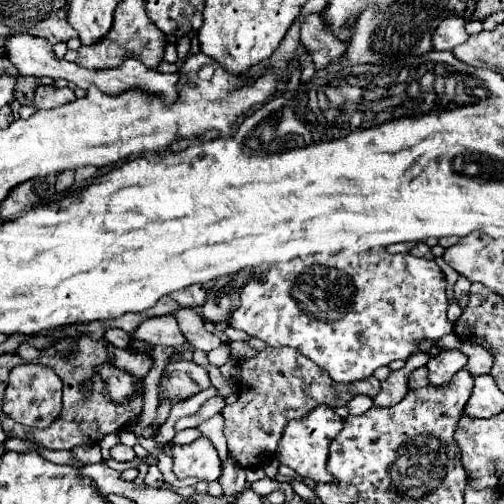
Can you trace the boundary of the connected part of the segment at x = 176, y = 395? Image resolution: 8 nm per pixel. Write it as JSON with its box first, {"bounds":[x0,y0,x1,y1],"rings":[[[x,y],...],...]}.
{"bounds":[162,361,210,401],"rings":[[[176,361],[168,363],[164,369],[164,379],[162,379],[162,389],[164,389],[164,399],[170,397],[174,401],[186,399],[202,389],[210,387],[208,371],[194,363],[194,361]]]}

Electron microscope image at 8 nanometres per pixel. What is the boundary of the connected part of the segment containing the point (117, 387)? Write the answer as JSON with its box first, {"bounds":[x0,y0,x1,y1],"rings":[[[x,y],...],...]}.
{"bounds":[98,365,140,403],"rings":[[[102,365],[98,371],[106,381],[106,397],[114,403],[126,401],[126,397],[134,395],[134,391],[140,391],[140,383],[134,383],[134,379],[126,371],[110,365]]]}

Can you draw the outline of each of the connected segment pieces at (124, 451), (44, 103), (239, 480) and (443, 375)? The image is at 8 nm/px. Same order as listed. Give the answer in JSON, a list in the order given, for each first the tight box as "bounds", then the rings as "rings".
[{"bounds":[110,443,136,461],"rings":[[[122,443],[114,445],[112,451],[110,451],[110,455],[112,455],[116,461],[134,461],[134,459],[136,459],[134,449],[132,449],[132,447],[126,447],[126,445],[122,445]]]},{"bounds":[34,85,76,109],"rings":[[[40,85],[36,89],[36,99],[34,99],[34,107],[36,109],[54,109],[54,107],[62,107],[70,101],[74,101],[76,95],[70,87],[54,87],[54,85]]]},{"bounds":[218,455,246,497],"rings":[[[228,455],[226,461],[222,463],[222,475],[220,475],[218,483],[222,485],[224,495],[228,495],[228,497],[236,497],[238,493],[242,493],[246,489],[246,473],[234,461],[232,455]]]},{"bounds":[426,349,468,385],"rings":[[[442,349],[426,365],[430,371],[430,383],[432,385],[448,383],[452,379],[452,375],[466,365],[466,361],[468,361],[468,357],[460,349]]]}]

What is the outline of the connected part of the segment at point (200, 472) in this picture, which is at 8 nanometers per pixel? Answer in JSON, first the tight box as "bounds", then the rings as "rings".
{"bounds":[172,437,220,481],"rings":[[[198,437],[190,445],[172,445],[174,475],[178,479],[198,477],[204,481],[216,481],[220,475],[220,457],[208,437]]]}

